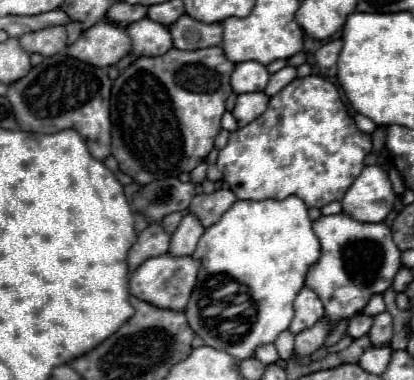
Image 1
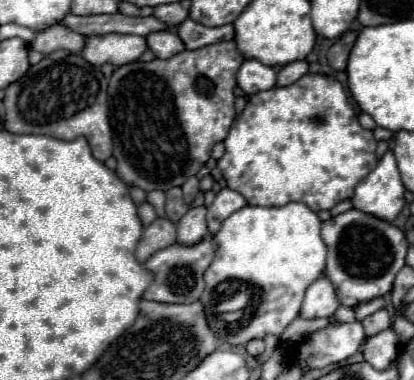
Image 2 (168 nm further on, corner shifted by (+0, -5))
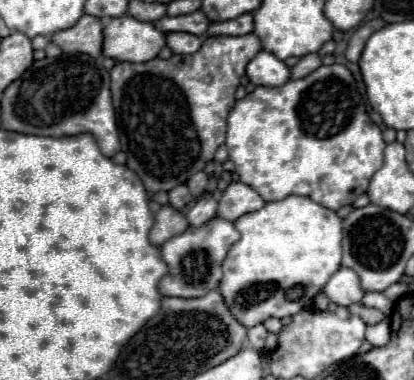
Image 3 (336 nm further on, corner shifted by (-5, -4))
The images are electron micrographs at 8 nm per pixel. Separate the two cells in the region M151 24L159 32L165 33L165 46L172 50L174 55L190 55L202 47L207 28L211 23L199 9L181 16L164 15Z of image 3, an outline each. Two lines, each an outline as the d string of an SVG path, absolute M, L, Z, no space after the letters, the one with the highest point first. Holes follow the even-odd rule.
M199 9L194 13L181 16L170 17L164 15L155 22L151 22L151 24L162 33L187 32L195 34L195 36L205 37L207 28L211 23Z
M168 32L165 33L166 44L174 55L194 54L205 40L205 37L195 36L187 32Z

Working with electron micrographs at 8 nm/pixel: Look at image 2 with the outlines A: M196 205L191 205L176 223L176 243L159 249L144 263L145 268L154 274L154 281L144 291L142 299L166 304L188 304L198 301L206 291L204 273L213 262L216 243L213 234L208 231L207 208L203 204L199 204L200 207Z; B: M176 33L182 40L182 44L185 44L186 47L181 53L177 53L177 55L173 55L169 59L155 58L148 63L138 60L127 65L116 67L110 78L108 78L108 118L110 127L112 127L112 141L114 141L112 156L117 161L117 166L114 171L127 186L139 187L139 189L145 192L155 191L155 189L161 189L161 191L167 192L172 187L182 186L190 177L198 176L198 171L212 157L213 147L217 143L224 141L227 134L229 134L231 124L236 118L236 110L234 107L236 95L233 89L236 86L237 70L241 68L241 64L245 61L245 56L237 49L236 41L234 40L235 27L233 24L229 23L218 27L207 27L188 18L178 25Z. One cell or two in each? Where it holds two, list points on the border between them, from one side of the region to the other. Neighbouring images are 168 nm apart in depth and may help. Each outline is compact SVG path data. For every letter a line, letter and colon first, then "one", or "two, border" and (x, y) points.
A: two, border (209, 233), (193, 244), (176, 243)
B: two, border (233, 40), (219, 40), (215, 43), (206, 44), (201, 48), (186, 48)

